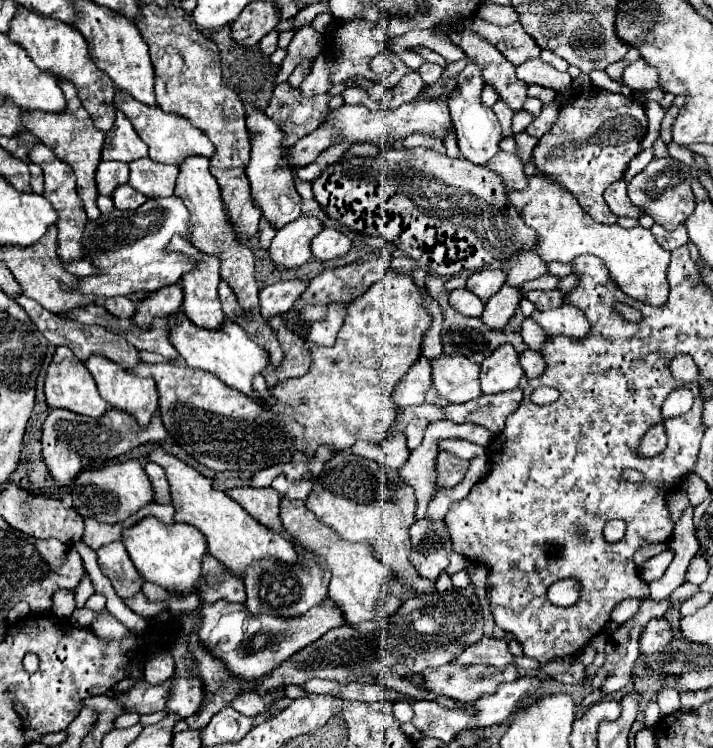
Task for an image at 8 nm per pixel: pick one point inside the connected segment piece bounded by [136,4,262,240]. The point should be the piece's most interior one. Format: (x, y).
(189, 83)

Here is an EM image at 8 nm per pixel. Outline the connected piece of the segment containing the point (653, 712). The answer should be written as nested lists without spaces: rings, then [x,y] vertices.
[[[656,702],[648,704],[648,706],[646,706],[646,710],[644,710],[644,722],[646,722],[646,726],[648,726],[648,728],[652,728],[660,718],[662,718],[660,706],[658,706]]]

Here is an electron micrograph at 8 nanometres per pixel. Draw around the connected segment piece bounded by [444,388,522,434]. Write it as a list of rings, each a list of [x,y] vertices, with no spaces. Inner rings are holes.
[[[514,388],[502,394],[482,394],[466,404],[448,404],[444,408],[446,420],[480,424],[492,434],[504,430],[506,416],[514,412],[522,402],[522,390]]]

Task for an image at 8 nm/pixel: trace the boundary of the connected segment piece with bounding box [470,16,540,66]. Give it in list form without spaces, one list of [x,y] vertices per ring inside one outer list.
[[[474,16],[470,20],[470,30],[488,40],[494,48],[498,48],[514,66],[520,66],[528,58],[540,56],[538,44],[532,40],[532,36],[524,32],[520,22],[508,28],[498,28],[494,24],[488,24],[486,20],[480,20],[480,16]]]

